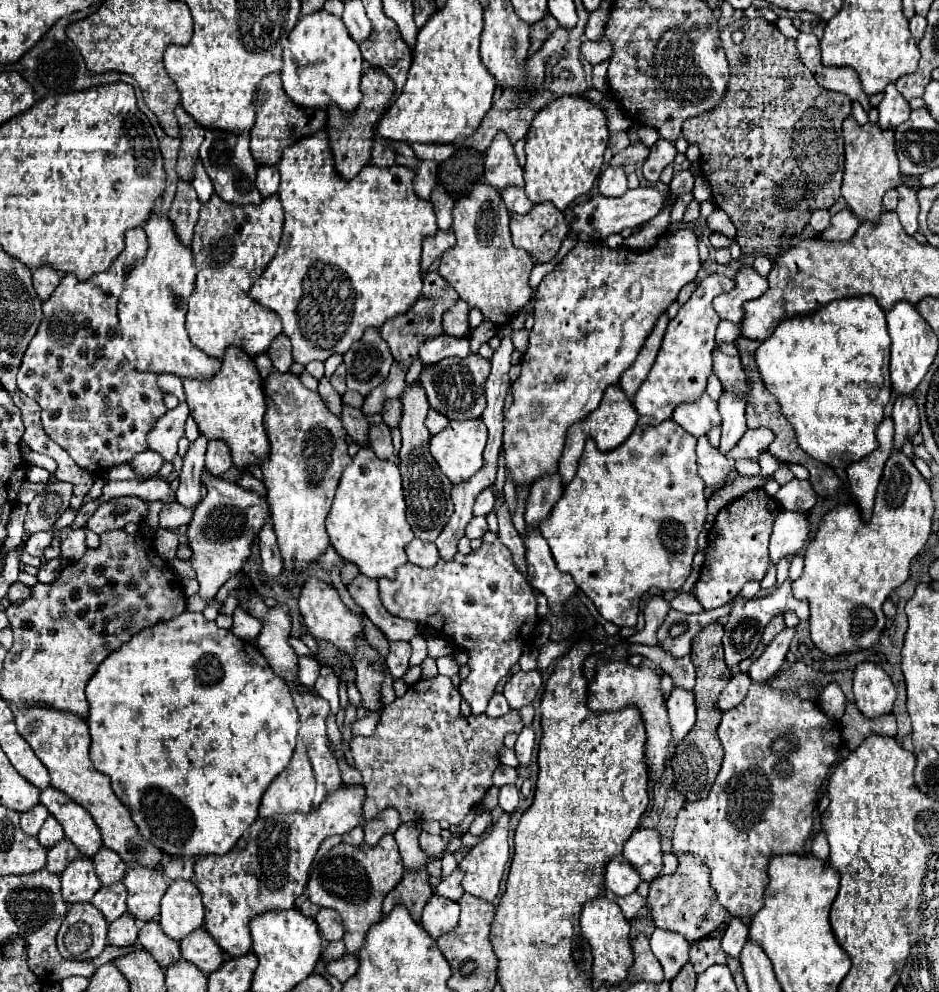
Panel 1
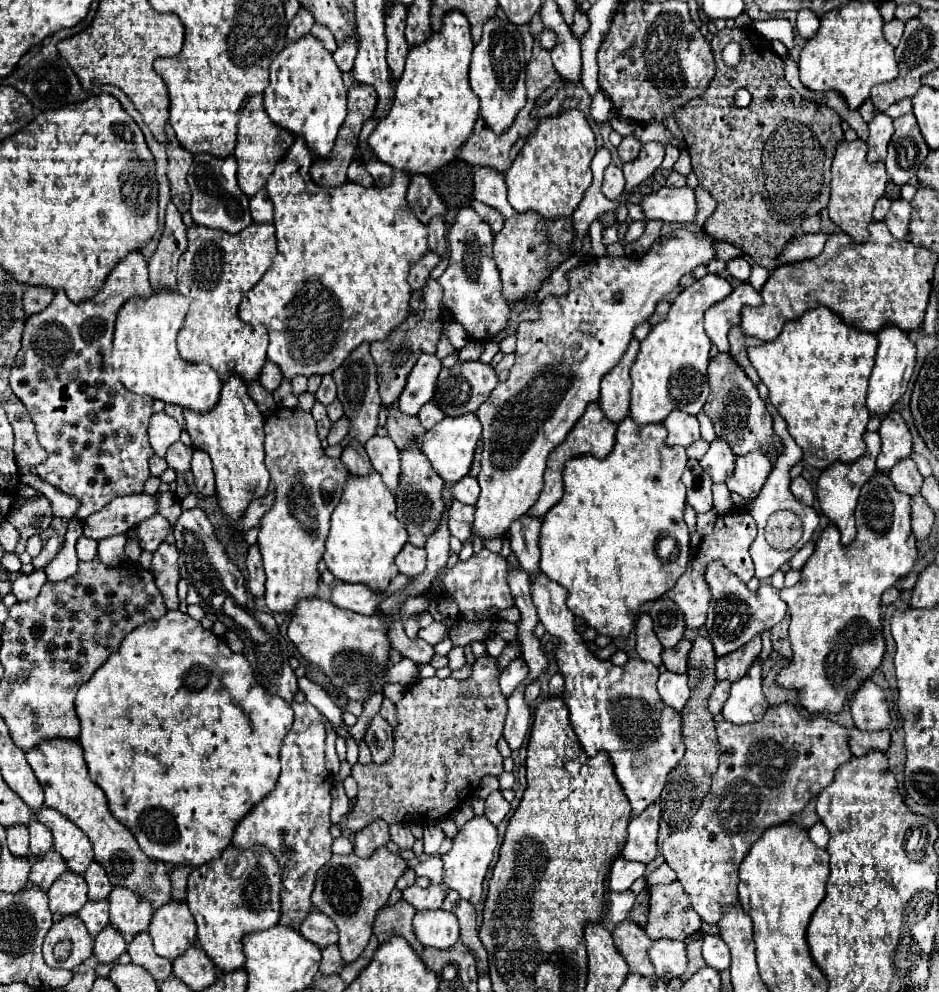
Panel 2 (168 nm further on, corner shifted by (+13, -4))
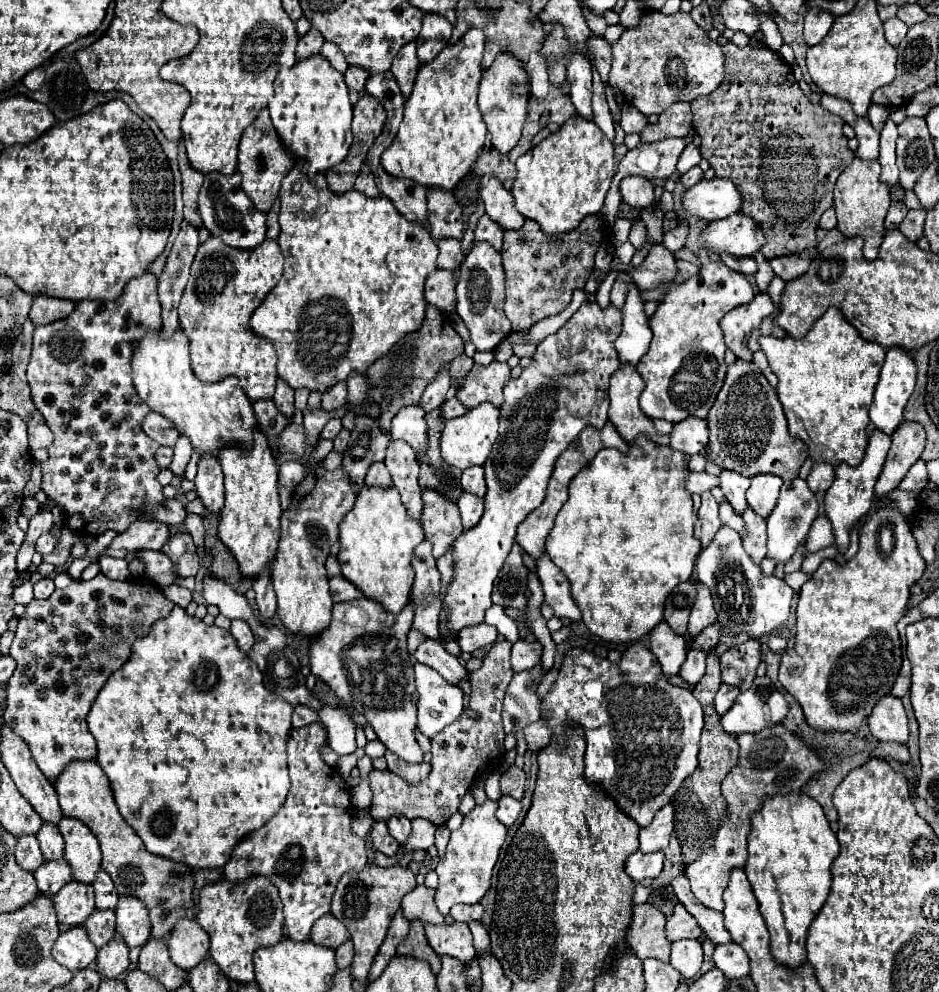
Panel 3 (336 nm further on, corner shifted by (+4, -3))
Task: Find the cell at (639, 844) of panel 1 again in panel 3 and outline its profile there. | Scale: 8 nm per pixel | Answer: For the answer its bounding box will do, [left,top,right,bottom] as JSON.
[640,804,674,854]

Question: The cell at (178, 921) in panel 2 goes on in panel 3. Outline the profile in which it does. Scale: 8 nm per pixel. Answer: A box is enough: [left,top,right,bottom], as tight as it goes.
[166,918,210,970]

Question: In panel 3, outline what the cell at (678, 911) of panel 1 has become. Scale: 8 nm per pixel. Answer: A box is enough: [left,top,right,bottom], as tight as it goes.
[666,902,702,942]

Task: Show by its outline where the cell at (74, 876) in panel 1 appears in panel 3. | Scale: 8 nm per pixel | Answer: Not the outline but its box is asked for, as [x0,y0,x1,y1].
[52,880,96,926]

